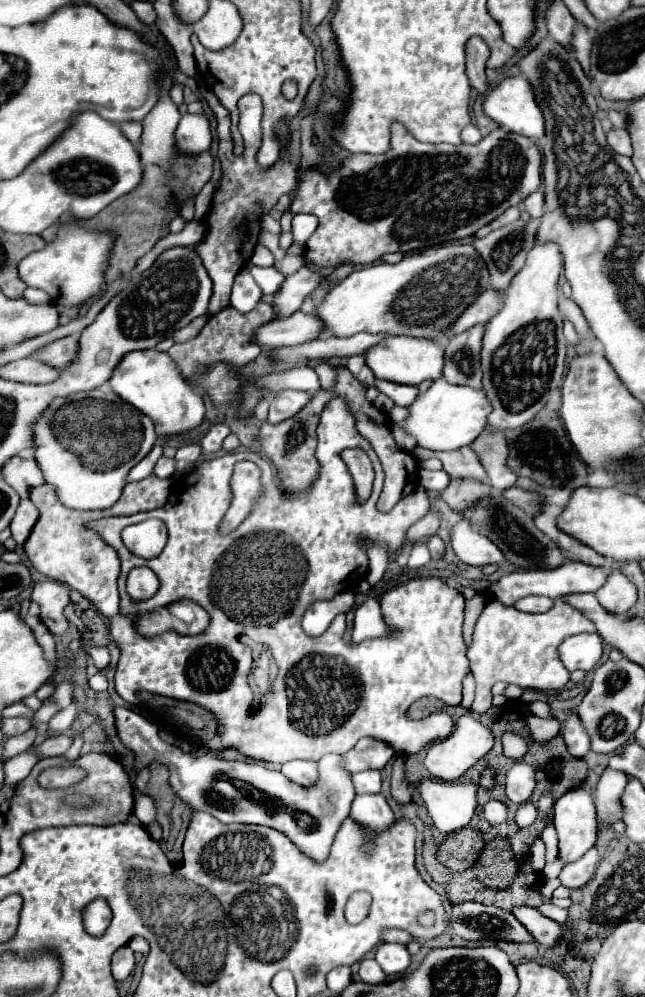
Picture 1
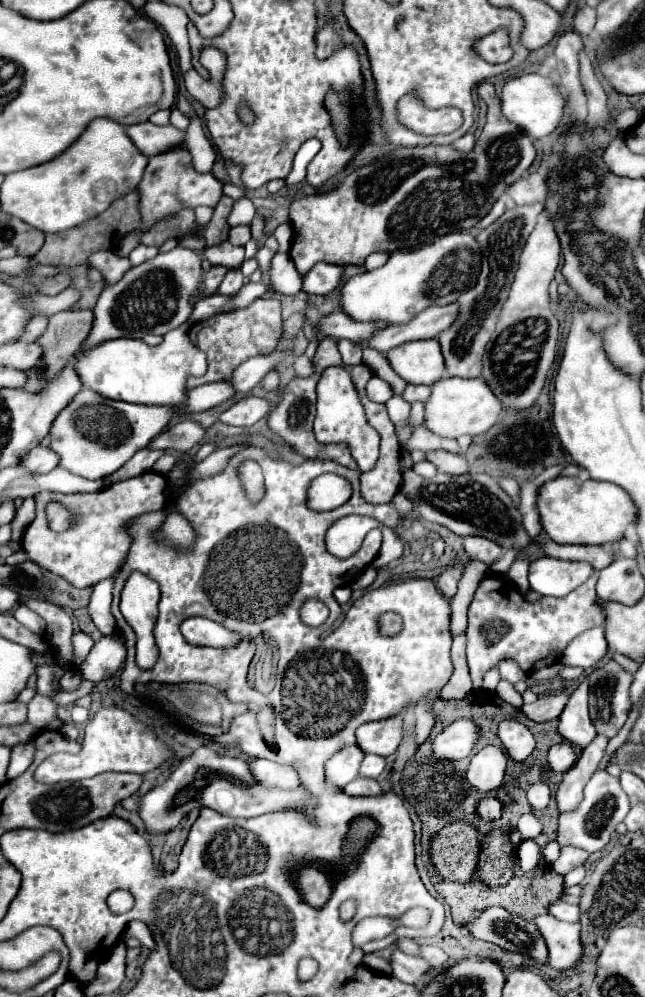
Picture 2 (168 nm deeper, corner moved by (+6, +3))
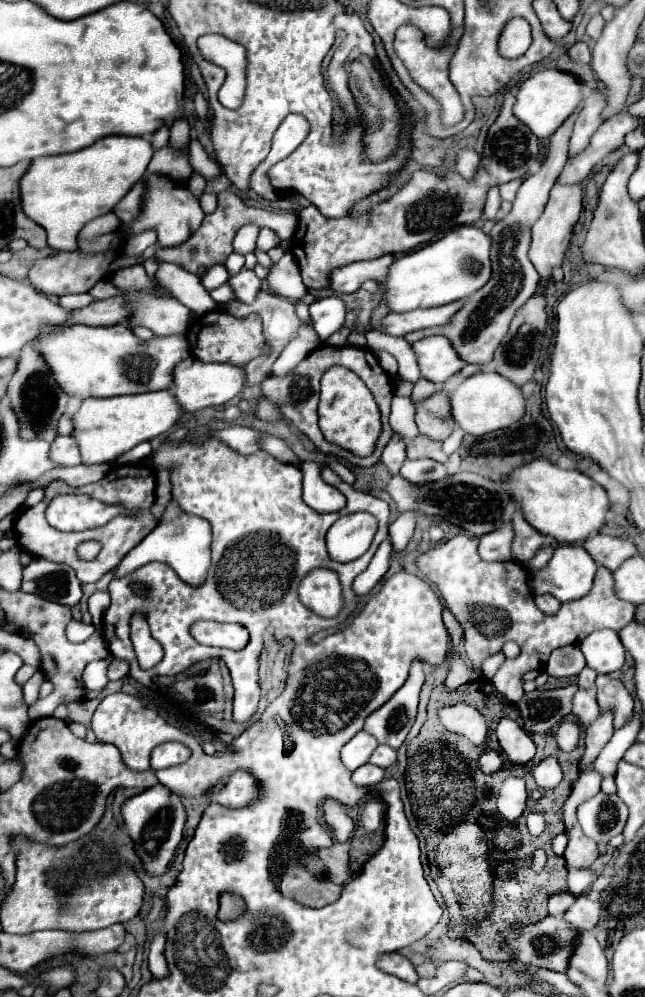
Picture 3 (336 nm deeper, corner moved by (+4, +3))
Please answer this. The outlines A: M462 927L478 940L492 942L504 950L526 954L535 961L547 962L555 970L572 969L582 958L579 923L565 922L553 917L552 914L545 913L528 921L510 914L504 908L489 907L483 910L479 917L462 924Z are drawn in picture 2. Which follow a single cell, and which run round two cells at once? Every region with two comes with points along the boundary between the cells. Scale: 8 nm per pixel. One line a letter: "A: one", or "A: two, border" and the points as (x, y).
A: two, border (531, 922), (541, 934), (545, 943), (547, 961)

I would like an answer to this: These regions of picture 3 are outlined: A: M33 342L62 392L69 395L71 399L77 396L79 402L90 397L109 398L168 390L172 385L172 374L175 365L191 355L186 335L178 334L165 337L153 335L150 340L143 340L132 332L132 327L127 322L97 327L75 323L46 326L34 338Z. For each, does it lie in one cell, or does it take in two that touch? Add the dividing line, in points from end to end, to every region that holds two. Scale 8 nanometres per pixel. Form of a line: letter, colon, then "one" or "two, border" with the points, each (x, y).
A: one

